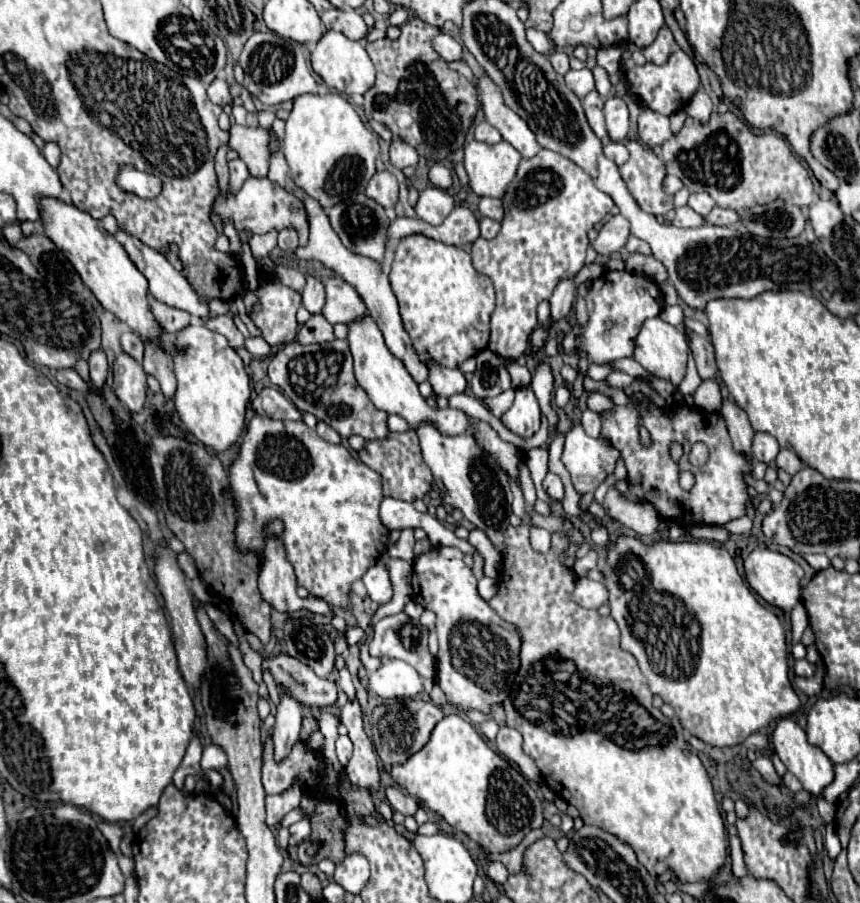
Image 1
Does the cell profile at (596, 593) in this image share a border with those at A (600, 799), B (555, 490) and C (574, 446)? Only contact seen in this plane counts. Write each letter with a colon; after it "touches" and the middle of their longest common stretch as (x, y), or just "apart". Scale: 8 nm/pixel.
A: touches (578, 603)
B: apart
C: apart

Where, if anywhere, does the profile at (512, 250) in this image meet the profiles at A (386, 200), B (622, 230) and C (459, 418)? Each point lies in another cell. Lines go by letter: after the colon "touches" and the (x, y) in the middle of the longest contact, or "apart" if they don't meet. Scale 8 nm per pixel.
A: apart
B: touches (602, 220)
C: apart

